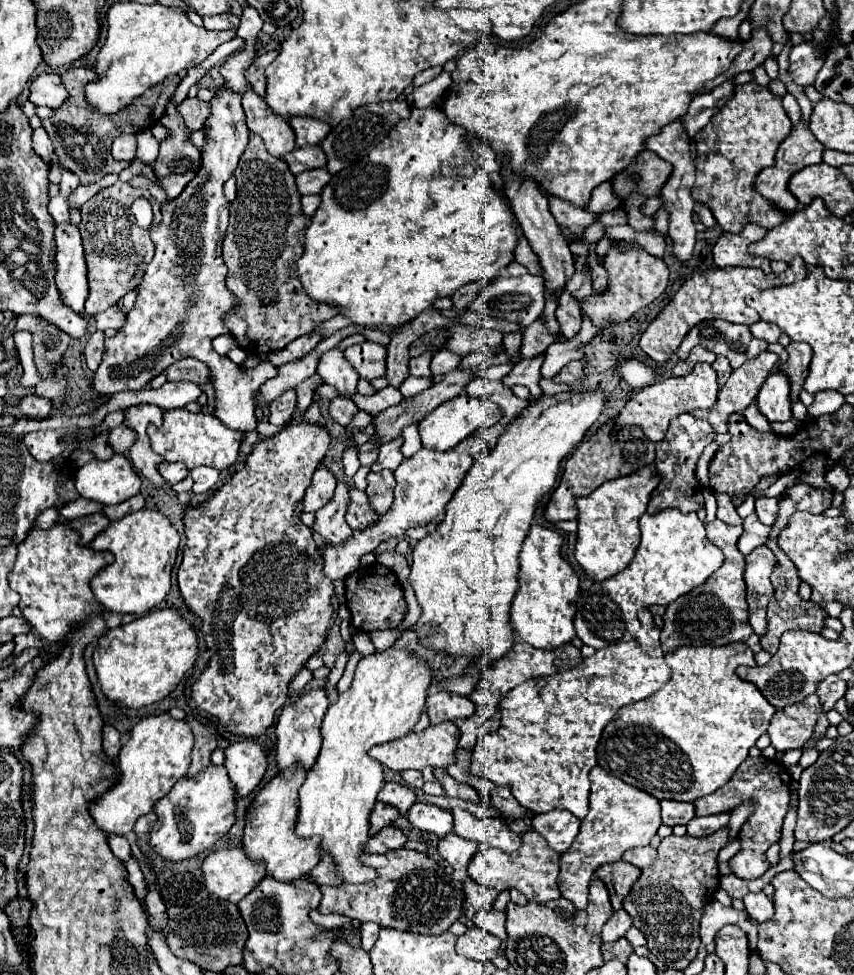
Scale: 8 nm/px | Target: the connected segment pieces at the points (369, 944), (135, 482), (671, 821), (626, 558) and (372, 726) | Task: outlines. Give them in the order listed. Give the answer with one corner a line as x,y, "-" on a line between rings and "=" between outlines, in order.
361,924
361,946
365,950
371,950
377,942
377,934
379,934
377,924
=
115,454
111,460
91,460
75,474
75,488
83,498
101,504
121,504
139,494
141,478
133,470
131,462
=
661,800
663,824
677,826
687,824
695,816
695,806
691,802
677,802
677,800
=
649,464
629,476
609,480
589,496
575,498
579,516
577,516
577,544
575,560
595,582
605,580
621,572
633,558
639,546
639,516
647,510
651,492
659,486
659,474
655,464
=
389,648
363,656
357,664
353,684
339,700
329,706
323,724
323,748
315,766
307,772
307,780
299,788
299,818
295,834
299,838
319,836
319,850
333,858
335,876
341,882
363,884
377,878
377,872
361,864
361,852
369,842
369,814
383,788
383,766
369,758
369,750
377,744
401,738
417,724
425,706
431,682
429,666
415,654

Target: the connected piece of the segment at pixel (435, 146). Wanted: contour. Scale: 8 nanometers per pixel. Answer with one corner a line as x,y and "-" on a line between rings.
413,108
411,118
401,120
391,132
395,134
389,134
383,142
379,142
363,162
341,170
341,174
331,176
329,184
321,192
321,204
311,218
311,226
305,232
305,250
297,262
297,274
309,298
329,304
337,310
337,314
347,316
353,324
365,324
365,326
379,326
379,324
399,326
403,322
409,322
411,318
417,318
417,314
421,314
423,310
433,308
437,298
451,296
455,290
473,280
489,282
497,278
499,270
505,268
509,262
513,262
513,250
517,246
517,232
511,226
513,214
507,208
505,200
499,198
499,194
493,190
485,168
477,164
473,152
465,146
463,142
465,130
461,126
451,124
449,118
439,108
425,108
425,110

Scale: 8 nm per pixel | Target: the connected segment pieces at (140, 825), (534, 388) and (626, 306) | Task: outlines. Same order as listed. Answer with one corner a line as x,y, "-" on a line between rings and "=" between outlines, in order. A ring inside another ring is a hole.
149,812
149,814
145,814
145,816
141,816
141,818
137,820
137,824
135,824
133,830
135,830
137,834
145,834
145,832
149,832
149,828
155,824
155,820
157,820
155,814
=
543,354
529,358
529,360
521,360
513,366
513,370
501,380
503,386
511,388
515,384
523,384
531,390
531,400
537,402
537,398
541,398
541,388
539,388
539,378
541,378
541,364
543,364
=
611,246
611,250
603,256
603,268
609,272
609,282
603,292
593,292
589,298
581,300
581,310
591,318
591,322
599,330
613,328
627,318
631,318
637,310
651,304
659,298
669,282
669,268
659,256
651,256
641,248
623,248

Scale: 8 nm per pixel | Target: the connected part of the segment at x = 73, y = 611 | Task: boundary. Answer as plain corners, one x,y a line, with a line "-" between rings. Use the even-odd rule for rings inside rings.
59,518
53,530
31,530
17,546
17,562
9,572
9,586
21,596
19,610
49,642
63,642
75,622
83,622
89,614
103,614
89,588
89,580
115,558
111,552
95,552
91,546
79,544
77,530

